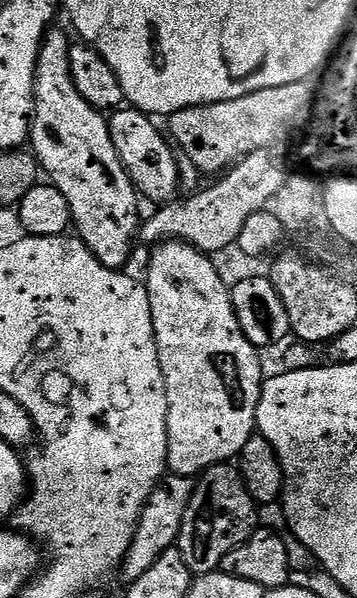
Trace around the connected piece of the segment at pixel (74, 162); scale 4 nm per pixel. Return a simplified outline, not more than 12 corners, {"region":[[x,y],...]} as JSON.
{"region":[[47,34],[35,156],[80,184],[79,236],[123,270],[142,193],[109,118],[78,91],[73,42]]}

